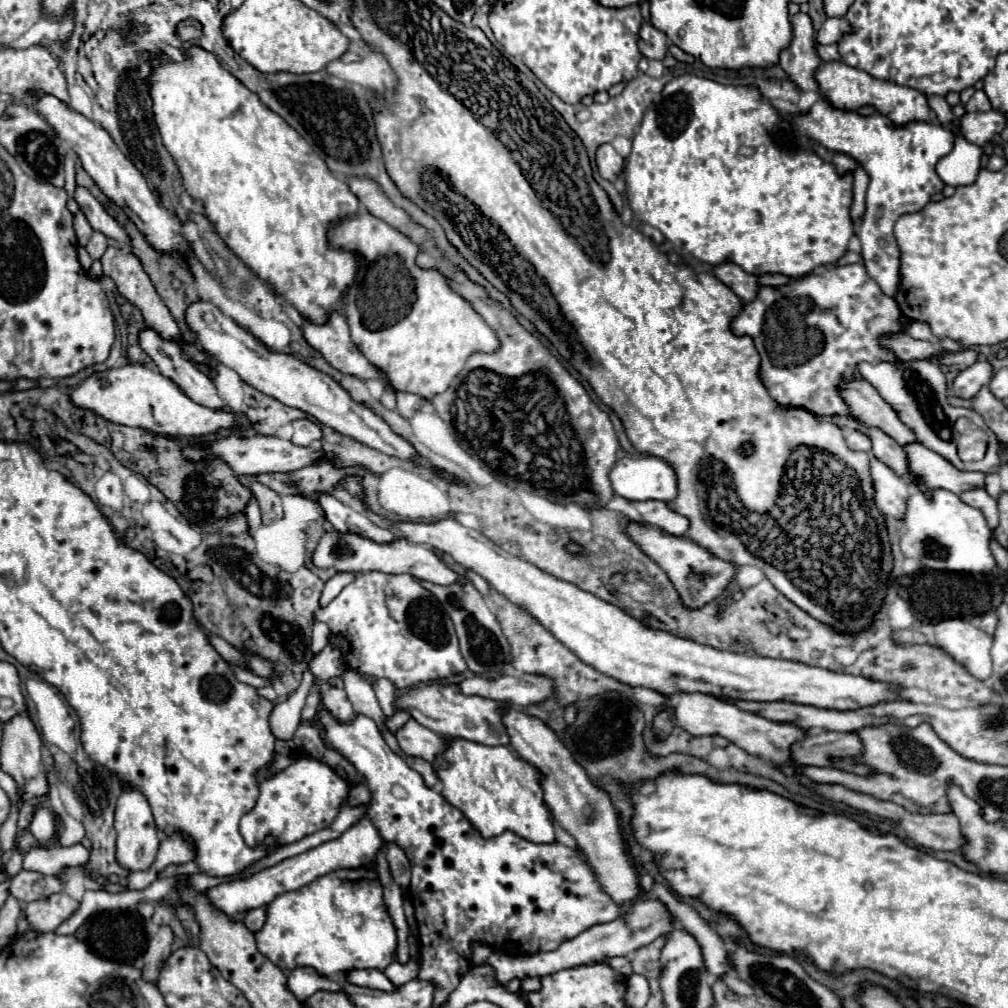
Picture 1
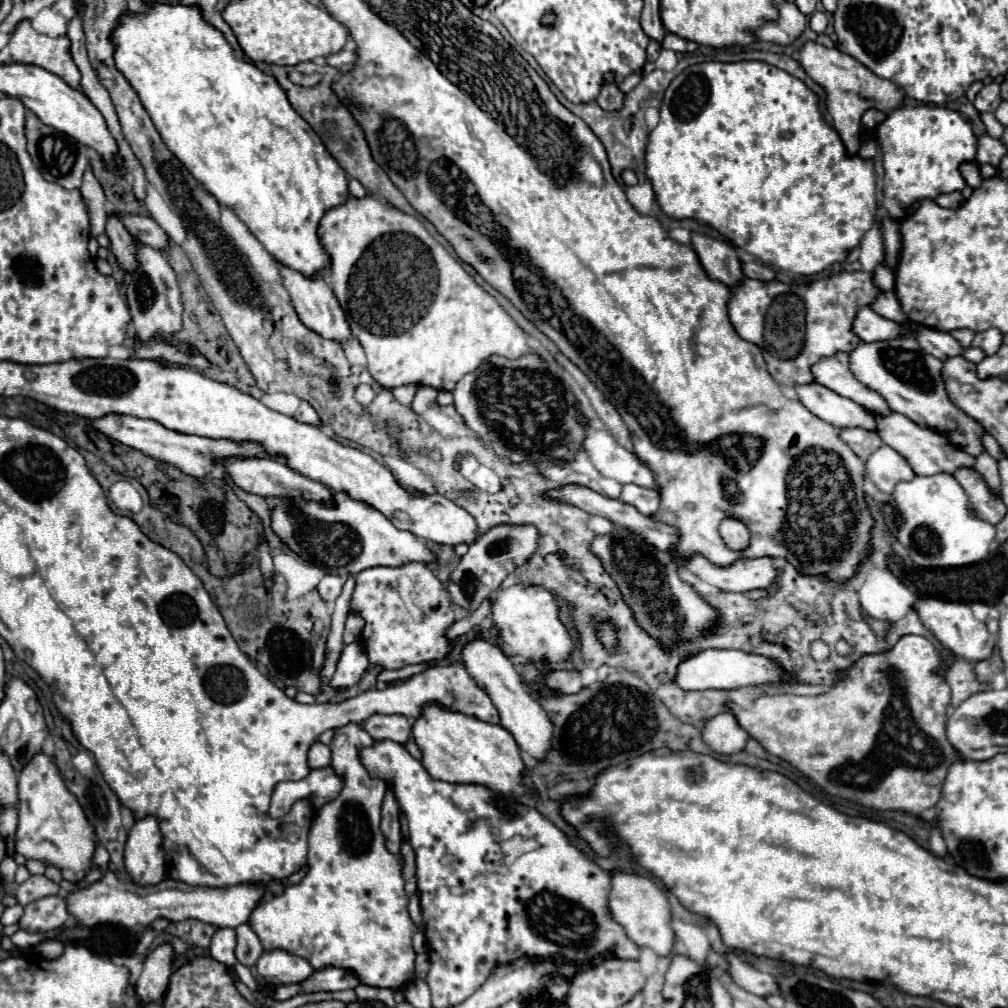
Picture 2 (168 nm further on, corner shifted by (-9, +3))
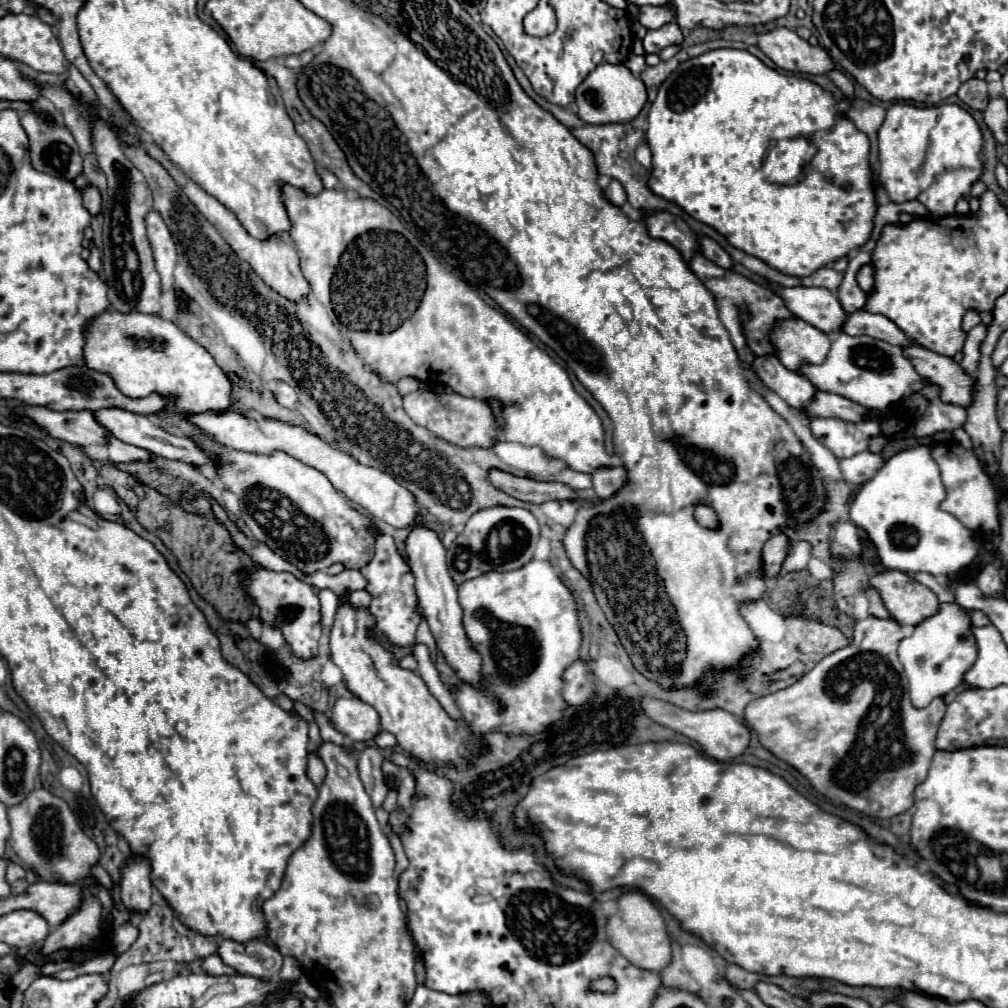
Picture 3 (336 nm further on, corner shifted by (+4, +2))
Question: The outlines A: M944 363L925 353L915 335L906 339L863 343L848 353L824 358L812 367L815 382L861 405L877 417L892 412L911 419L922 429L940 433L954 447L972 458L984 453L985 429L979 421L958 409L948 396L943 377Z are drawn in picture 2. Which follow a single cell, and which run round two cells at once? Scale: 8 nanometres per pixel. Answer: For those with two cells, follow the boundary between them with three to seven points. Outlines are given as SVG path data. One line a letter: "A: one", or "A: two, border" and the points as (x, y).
A: two, border (849, 354), (849, 369), (851, 372), (859, 380), (875, 390), (893, 411)

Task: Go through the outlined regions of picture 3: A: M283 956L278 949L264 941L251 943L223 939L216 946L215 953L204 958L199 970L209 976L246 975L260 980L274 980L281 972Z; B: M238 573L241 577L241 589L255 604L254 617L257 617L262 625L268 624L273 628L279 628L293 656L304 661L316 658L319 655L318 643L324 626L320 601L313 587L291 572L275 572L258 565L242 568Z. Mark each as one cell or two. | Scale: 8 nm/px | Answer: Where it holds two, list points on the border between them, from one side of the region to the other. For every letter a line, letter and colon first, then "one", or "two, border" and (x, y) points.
A: two, border (215, 953), (226, 965), (234, 967), (240, 973)
B: one

